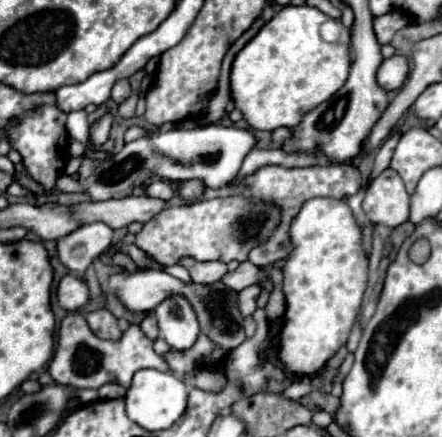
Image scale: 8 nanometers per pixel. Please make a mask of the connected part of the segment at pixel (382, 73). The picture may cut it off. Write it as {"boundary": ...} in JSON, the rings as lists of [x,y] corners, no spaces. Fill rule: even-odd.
{"boundary":[[[394,55],[390,59],[384,59],[376,77],[386,91],[394,91],[404,85],[404,81],[408,79],[408,71],[410,71],[408,59],[404,55]]]}

